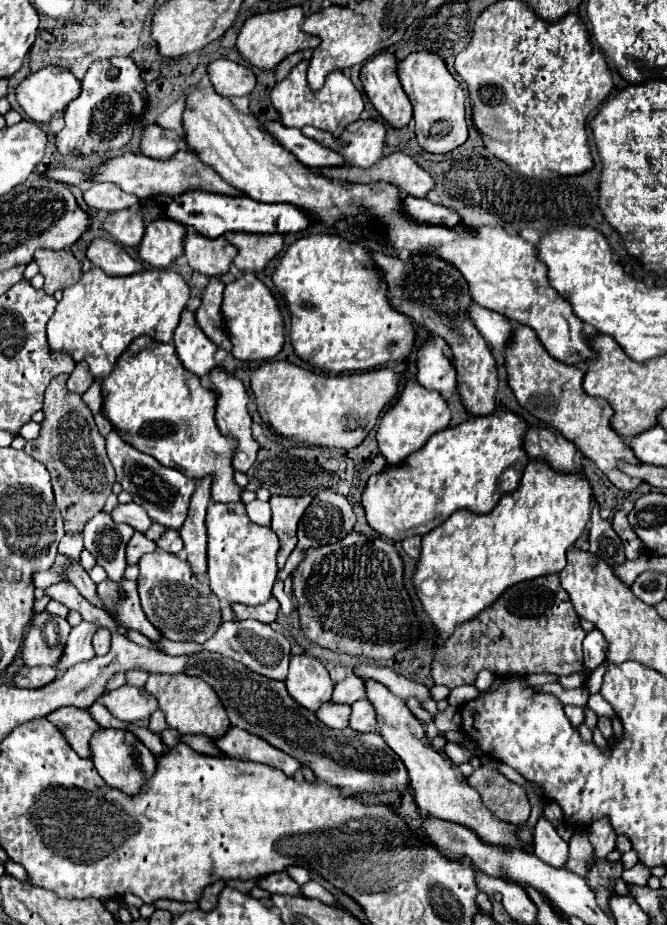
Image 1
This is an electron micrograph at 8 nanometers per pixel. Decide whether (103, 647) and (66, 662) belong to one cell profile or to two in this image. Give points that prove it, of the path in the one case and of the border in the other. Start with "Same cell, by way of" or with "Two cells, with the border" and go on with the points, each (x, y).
Two cells, with the border (96, 655), (92, 645), (92, 641), (94, 635), (100, 629), (103, 628)

